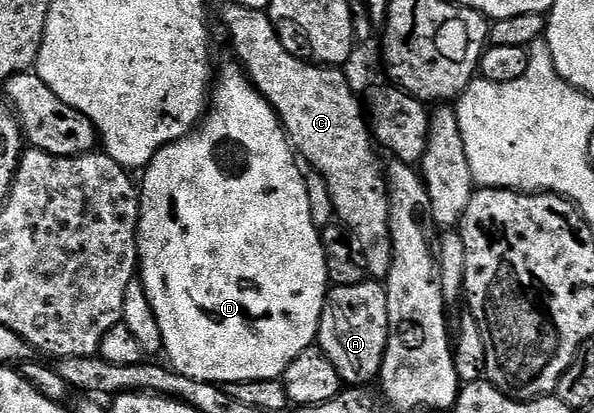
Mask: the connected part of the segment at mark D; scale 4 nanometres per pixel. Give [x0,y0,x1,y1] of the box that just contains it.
[137,63,329,386]

